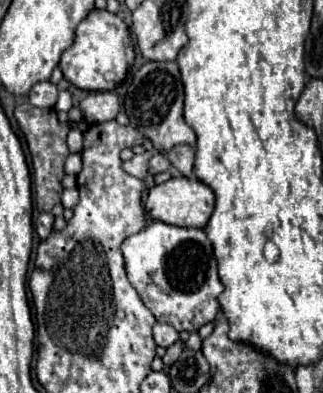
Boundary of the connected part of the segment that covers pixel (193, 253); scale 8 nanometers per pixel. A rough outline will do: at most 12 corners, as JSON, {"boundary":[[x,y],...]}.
{"boundary":[[152,221],[124,239],[128,281],[180,333],[224,287],[204,229]]}

